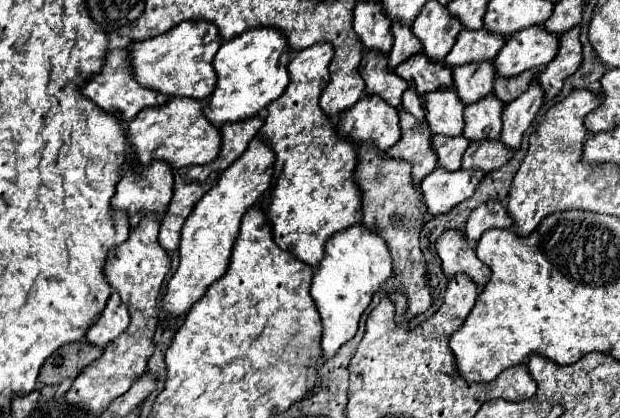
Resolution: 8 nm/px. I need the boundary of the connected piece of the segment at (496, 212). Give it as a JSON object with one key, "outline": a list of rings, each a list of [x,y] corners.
{"outline":[[[497,201],[483,203],[469,215],[467,227],[465,227],[465,237],[471,245],[475,245],[483,237],[485,231],[509,229],[511,225],[513,225],[513,221],[503,203],[497,203]]]}

